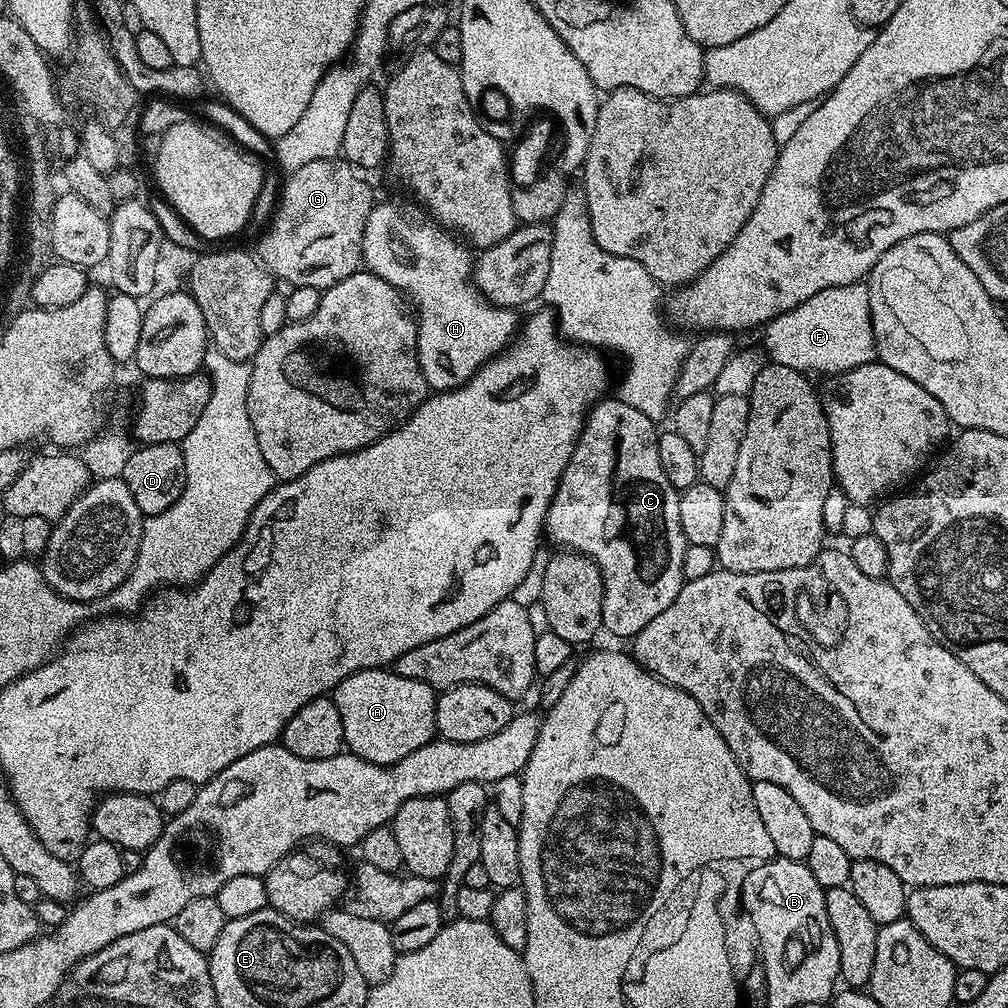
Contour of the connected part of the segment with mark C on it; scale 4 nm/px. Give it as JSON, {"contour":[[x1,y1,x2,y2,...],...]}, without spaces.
{"contour":[[604,398,592,405,588,419,584,422,584,429,580,432,580,437,576,440,576,449,558,482,558,490,550,502,550,510,544,519,544,532,553,540,554,543,560,544,561,549,581,552,584,556,589,556,598,566,602,574,604,583,604,597,602,598,602,618,604,619,603,631,613,632,616,636,625,636,631,638,638,635,642,626,650,622,650,618,655,618,678,598,678,590,685,584,685,578,682,574,682,558,684,557,685,543,682,534,682,525,678,522,678,498,680,492,674,486,670,486,670,478,662,471,662,462,658,459,658,435,657,425,642,410,634,410,634,406,626,406,626,402,615,398]]}

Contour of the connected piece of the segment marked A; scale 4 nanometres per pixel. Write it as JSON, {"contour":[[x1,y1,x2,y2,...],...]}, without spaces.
{"contour":[[371,668,358,674,350,674,342,683,333,688,331,700,336,703,336,714,342,718,344,743,353,756,360,756,366,762,375,764,393,764,429,744,437,735,436,731,436,697,437,689,426,682,414,678,402,678,395,670,388,668]]}

